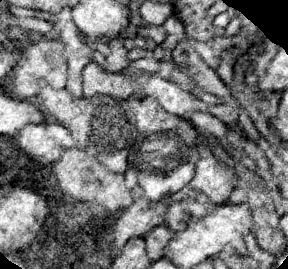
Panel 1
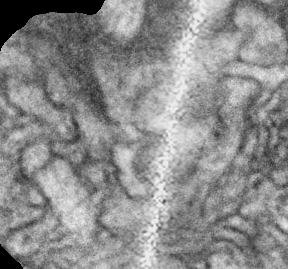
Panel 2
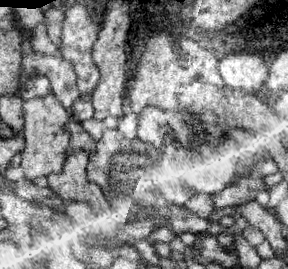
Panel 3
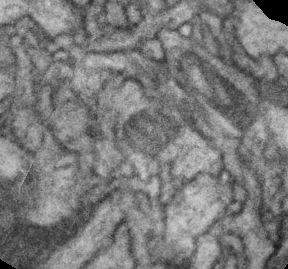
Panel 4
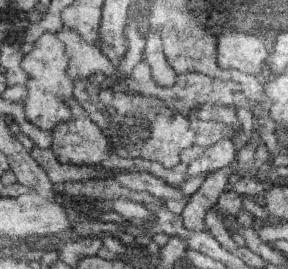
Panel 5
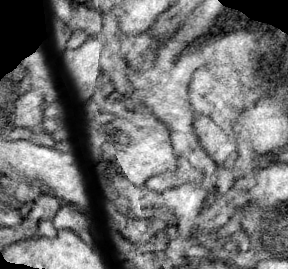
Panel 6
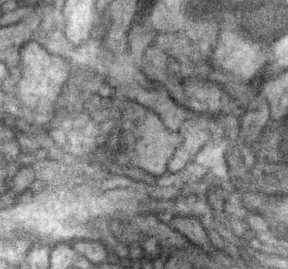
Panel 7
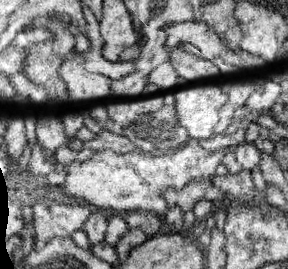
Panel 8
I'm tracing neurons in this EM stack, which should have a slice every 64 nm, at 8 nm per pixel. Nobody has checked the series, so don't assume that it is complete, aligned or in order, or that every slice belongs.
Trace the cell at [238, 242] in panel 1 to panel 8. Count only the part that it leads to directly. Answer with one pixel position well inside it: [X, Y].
[86, 90]

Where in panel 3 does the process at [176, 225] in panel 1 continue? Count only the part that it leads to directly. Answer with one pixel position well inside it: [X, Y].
[79, 140]

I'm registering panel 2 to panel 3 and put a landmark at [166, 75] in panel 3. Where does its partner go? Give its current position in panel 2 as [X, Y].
[120, 66]

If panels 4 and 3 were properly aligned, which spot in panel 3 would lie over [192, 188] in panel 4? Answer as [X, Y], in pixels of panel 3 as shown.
[61, 151]

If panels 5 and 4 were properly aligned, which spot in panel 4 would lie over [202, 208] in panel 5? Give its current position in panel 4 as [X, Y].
[134, 30]

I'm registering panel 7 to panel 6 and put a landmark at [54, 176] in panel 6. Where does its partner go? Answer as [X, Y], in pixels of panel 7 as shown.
[31, 227]

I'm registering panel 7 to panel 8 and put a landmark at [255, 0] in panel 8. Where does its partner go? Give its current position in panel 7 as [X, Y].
[240, 26]

